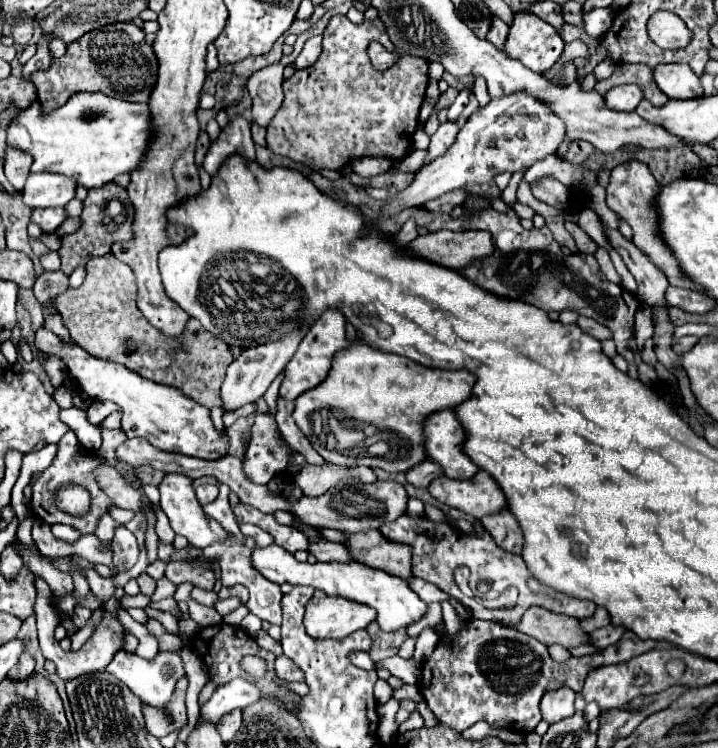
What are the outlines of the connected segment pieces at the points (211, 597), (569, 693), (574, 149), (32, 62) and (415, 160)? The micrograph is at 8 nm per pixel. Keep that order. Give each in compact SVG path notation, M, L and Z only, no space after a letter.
M194 588L192 590L192 598L204 606L214 606L216 600L218 600L218 594L216 592L208 592L208 590L200 590L200 588Z
M558 688L558 690L552 690L552 692L546 692L542 696L542 702L540 702L540 712L542 712L542 720L554 724L562 718L568 718L572 716L576 710L574 710L574 690L570 688Z
M572 142L570 144L570 150L568 150L568 162L576 162L576 164L582 164L584 160L588 160L588 156L592 156L596 152L594 146L590 146L588 142Z
M46 34L46 38L40 38L38 40L38 50L36 50L36 54L24 64L24 78L28 80L28 76L32 74L32 72L36 72L36 70L46 70L46 68L50 68L50 64L52 64L52 54L50 54L50 42L54 40L54 36L52 34Z
M416 149L405 160L398 163L396 168L402 172L415 173L422 165L427 153L427 150Z

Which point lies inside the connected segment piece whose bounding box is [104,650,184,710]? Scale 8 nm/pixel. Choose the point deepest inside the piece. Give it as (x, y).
(153, 681)

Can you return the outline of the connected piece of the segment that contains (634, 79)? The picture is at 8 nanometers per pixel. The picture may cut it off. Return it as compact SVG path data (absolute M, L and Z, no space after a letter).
M616 64L612 76L606 80L598 80L594 88L604 96L612 86L620 84L636 84L644 92L644 98L650 100L654 106L664 106L670 100L666 98L666 94L662 94L662 90L658 90L652 78L652 68L646 64Z

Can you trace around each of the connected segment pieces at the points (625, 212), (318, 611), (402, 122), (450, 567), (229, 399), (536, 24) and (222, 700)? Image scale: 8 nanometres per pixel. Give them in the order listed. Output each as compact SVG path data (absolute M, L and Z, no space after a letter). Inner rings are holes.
M642 162L618 164L618 168L614 168L612 174L610 174L610 184L608 184L606 192L608 192L606 204L632 226L632 230L634 230L634 238L632 238L634 244L640 246L660 270L662 270L662 266L670 266L666 270L666 274L680 274L678 262L674 260L674 256L670 254L670 250L664 246L664 242L658 238L656 214L654 214L654 206L652 206L654 194L658 192L658 182L650 174L650 168L644 166Z
M316 590L306 604L304 626L314 638L346 638L348 634L366 628L376 618L376 610L350 602L346 598L330 598Z
M338 14L330 18L322 36L322 54L316 64L284 80L282 108L268 124L268 148L314 170L340 170L362 156L404 158L418 128L418 112L428 86L428 60L400 52L394 66L384 72L374 70L366 54L372 40L384 44L388 52L398 52L378 18L352 24L348 16Z
M404 514L404 516L400 516L394 522L384 522L380 526L380 532L388 540L410 544L412 546L412 574L418 576L418 578L424 578L426 582L436 584L440 590L444 590L446 594L450 594L452 598L456 598L458 602L468 606L472 610L474 618L494 620L494 622L500 622L502 626L506 626L506 628L514 628L518 624L518 618L522 618L522 614L526 612L526 608L530 608L534 604L538 604L538 606L542 606L542 608L546 608L550 612L562 612L562 614L578 618L578 620L590 618L590 614L594 614L594 610L596 610L594 602L564 596L564 594L560 594L560 592L556 592L556 590L536 582L530 576L530 572L526 570L524 560L518 554L510 554L510 552L502 550L500 546L496 546L496 542L492 540L492 536L486 530L480 530L480 532L476 530L472 534L462 534L460 536L460 530L452 530L452 526L448 522L434 524L426 516L414 520L414 518L408 518ZM458 566L468 566L470 572L472 572L470 574L470 588L474 592L474 598L466 598L460 592L458 584L454 582L454 570ZM482 580L490 584L488 592L478 592L478 584ZM512 586L518 588L518 592L520 592L518 602L516 602L516 606L512 610L508 610L508 612L506 610L488 610L488 608L476 604L478 598L482 598L482 600L498 598L506 588L512 588ZM532 594L536 594L536 596L532 596Z
M302 326L300 330L296 330L294 334L284 336L282 340L276 342L268 342L262 346L254 346L254 348L246 348L240 352L238 358L232 360L232 364L226 370L226 378L222 382L220 388L220 398L222 398L222 410L224 412L234 412L238 408L242 408L244 404L256 402L266 390L268 386L274 382L274 378L284 370L284 366L288 364L288 360L294 356L300 340L304 338L304 334L308 332L308 326Z
M522 10L514 12L504 50L534 72L546 72L560 58L564 42L554 26Z
M236 678L224 686L218 686L216 692L212 694L212 700L208 700L200 708L200 718L196 726L202 726L204 722L210 722L216 726L218 718L222 718L224 714L236 708L246 708L254 704L258 698L260 698L258 688L244 678Z

